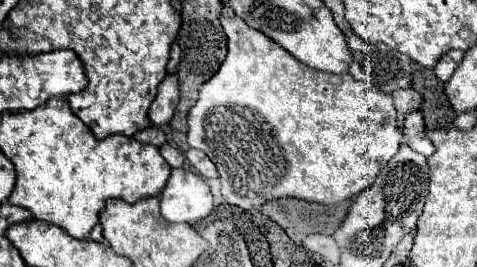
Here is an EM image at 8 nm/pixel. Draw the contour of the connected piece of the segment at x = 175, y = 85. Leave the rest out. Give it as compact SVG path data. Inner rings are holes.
M167 74L165 80L159 84L159 94L155 96L151 110L149 110L149 118L155 126L161 126L165 122L171 120L175 108L179 102L179 82L177 82L177 74Z

